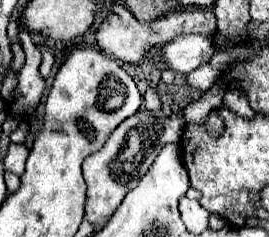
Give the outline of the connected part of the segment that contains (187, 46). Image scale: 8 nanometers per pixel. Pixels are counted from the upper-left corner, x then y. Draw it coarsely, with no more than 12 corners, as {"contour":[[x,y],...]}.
{"contour":[[181,34],[147,58],[161,56],[171,70],[189,74],[207,64],[215,42]]}

